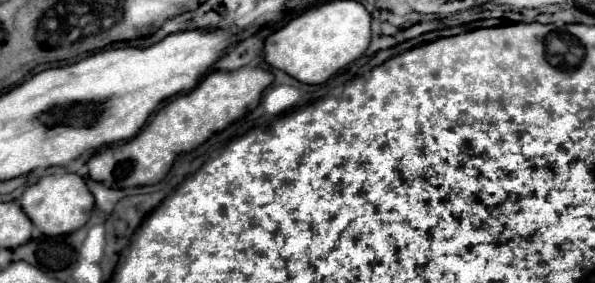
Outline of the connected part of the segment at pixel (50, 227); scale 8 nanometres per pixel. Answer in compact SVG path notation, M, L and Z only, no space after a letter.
M63 173L63 175L47 175L37 183L29 185L21 195L19 203L23 211L29 215L29 219L35 223L35 227L39 227L41 233L67 235L87 223L91 209L95 205L95 199L87 189L83 177L79 177L77 173Z

